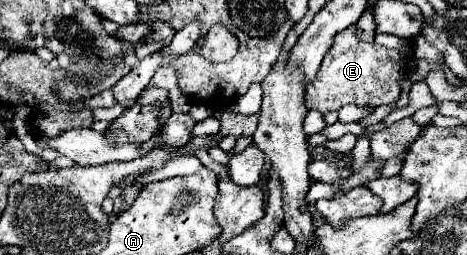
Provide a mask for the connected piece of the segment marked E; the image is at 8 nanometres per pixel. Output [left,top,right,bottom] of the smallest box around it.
[305,24,412,114]

